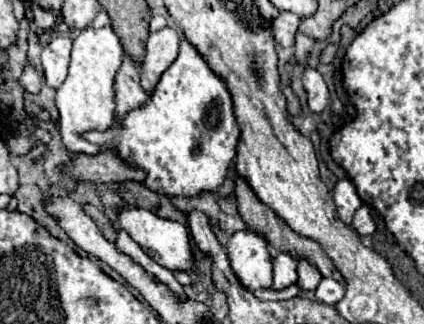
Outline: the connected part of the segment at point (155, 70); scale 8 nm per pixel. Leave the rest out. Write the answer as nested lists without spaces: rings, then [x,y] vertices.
[[[162,28],[150,32],[146,40],[146,56],[140,70],[140,84],[146,94],[150,94],[160,80],[162,72],[176,60],[180,46],[180,36],[174,28]]]

